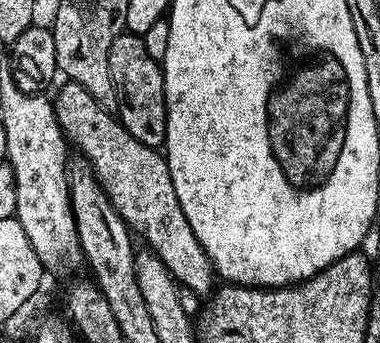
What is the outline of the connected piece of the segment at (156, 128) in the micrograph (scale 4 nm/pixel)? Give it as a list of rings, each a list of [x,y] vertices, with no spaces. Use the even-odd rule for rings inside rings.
[[[123,31],[109,46],[109,74],[113,78],[119,121],[145,146],[156,150],[167,143],[167,107],[160,61],[149,58],[142,35]]]

